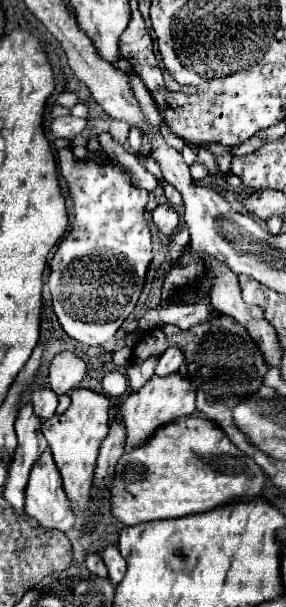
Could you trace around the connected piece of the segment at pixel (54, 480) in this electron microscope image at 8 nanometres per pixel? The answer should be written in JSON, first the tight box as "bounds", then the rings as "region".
{"bounds":[24,449,74,533],"region":[[[46,449],[32,465],[26,485],[24,513],[34,517],[42,527],[58,529],[62,533],[74,525],[74,511],[70,511],[70,505],[66,503],[62,479],[58,467],[54,467],[50,449]]]}

